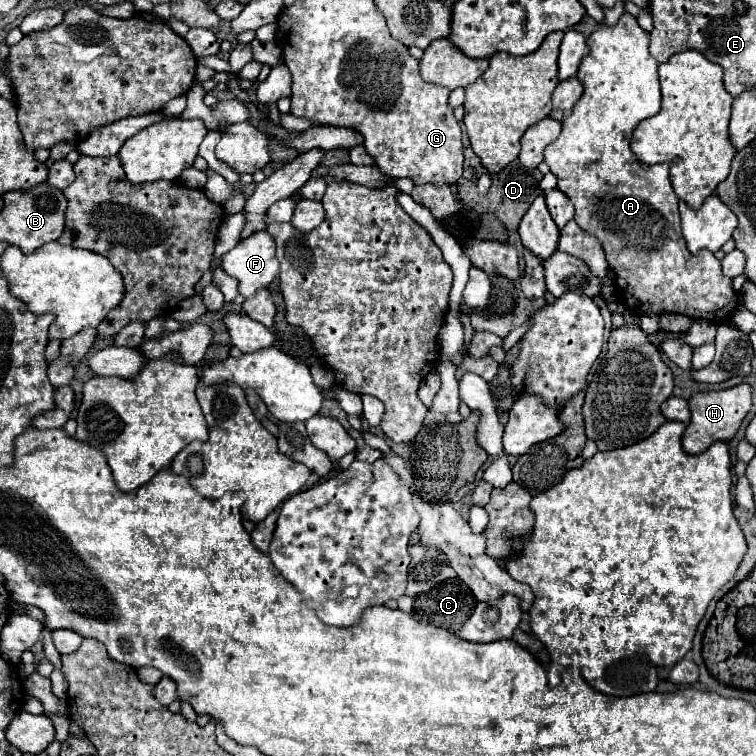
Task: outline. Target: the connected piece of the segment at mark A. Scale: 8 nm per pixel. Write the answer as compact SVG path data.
M622 14L616 26L598 26L598 30L588 36L590 52L578 70L578 78L584 82L584 94L576 102L572 116L564 120L560 136L546 148L544 160L548 162L550 172L558 178L558 190L562 190L574 204L574 220L578 226L602 242L606 260L616 274L618 294L628 308L638 310L638 316L648 312L676 312L694 320L706 316L708 322L720 324L738 304L732 280L722 274L720 262L710 250L700 250L700 254L690 254L686 250L680 232L678 196L670 186L668 164L648 166L630 150L634 128L642 120L658 114L662 102L656 72L658 62L648 52L648 38L650 34L646 34L630 14Z

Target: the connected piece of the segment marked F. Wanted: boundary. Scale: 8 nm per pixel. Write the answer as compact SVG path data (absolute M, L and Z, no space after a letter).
M266 230L238 242L222 258L224 272L238 278L238 292L244 298L250 298L256 294L256 290L266 288L276 278L278 266L276 244Z

